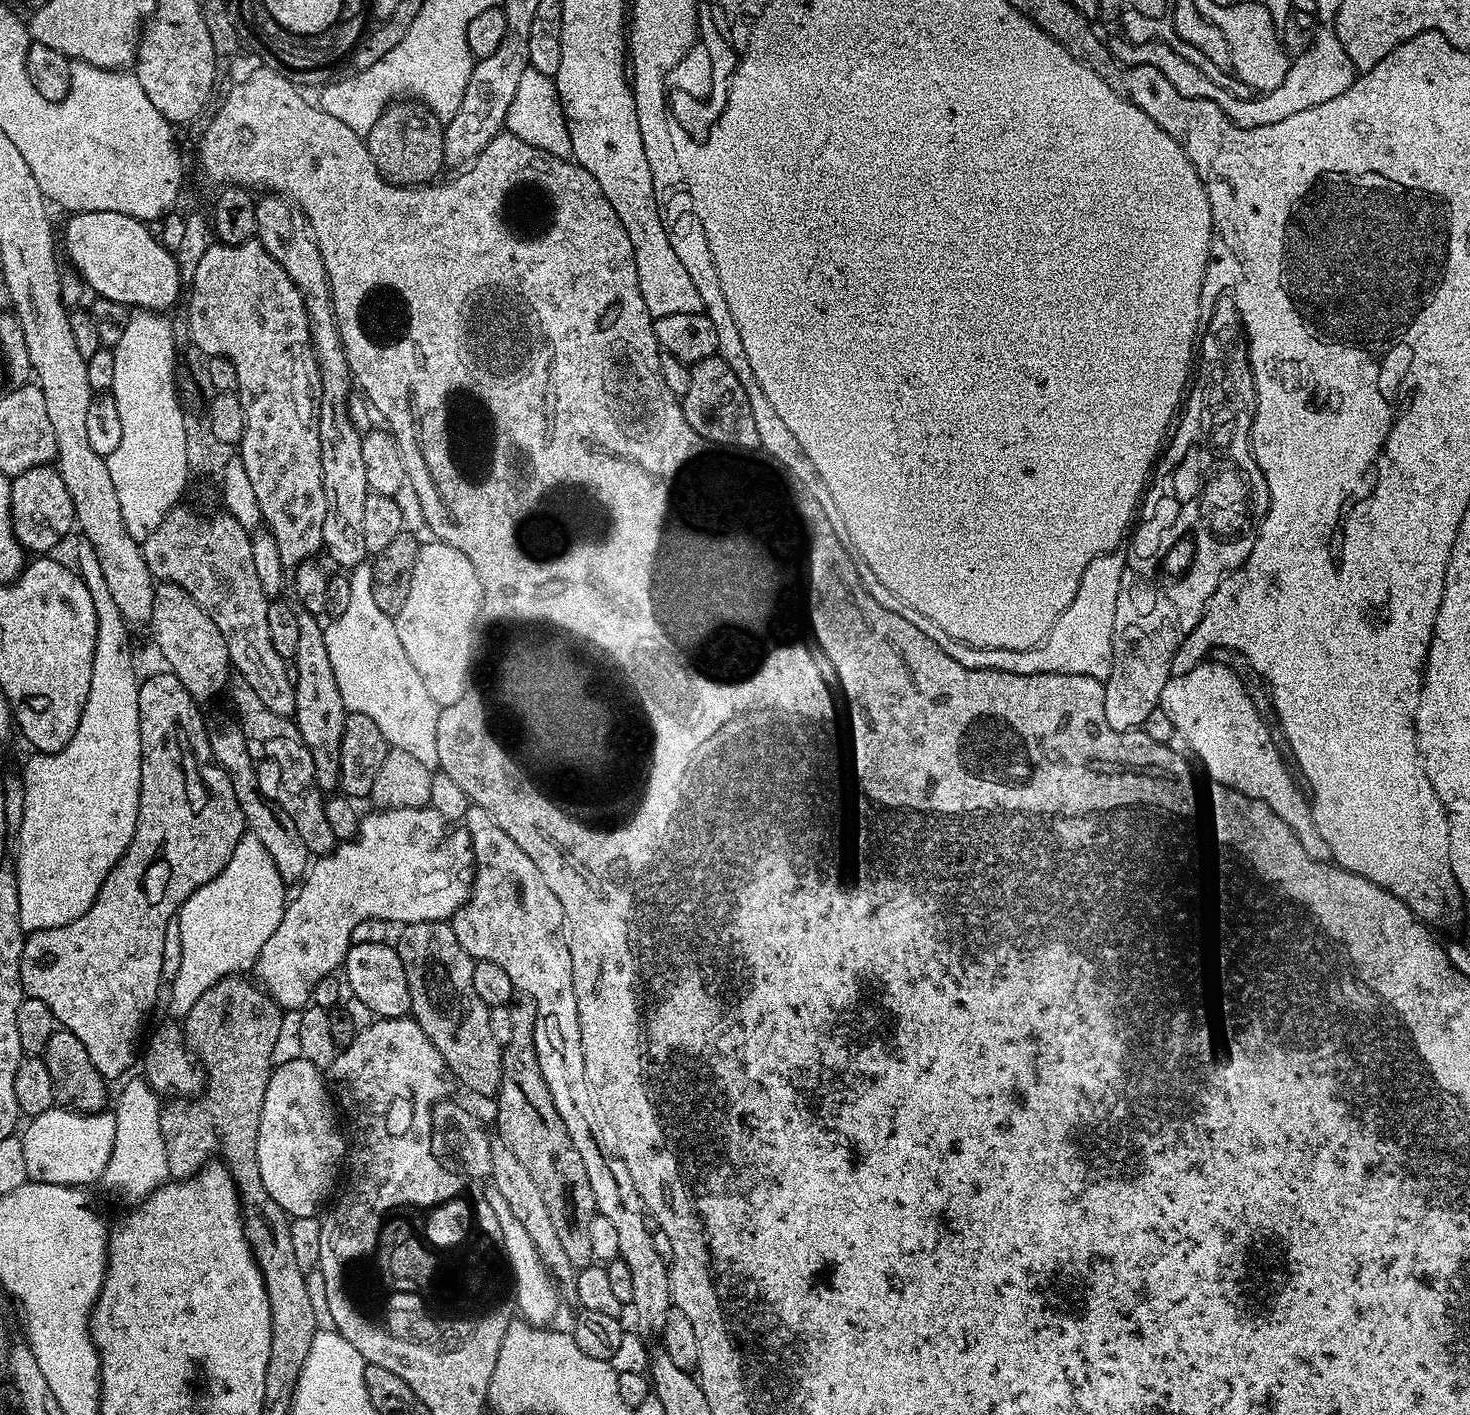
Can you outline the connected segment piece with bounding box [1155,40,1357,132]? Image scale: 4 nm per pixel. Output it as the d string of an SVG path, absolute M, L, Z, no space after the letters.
M1316 40L1309 46L1309 53L1306 50L1301 51L1298 55L1305 67L1283 72L1279 85L1282 86L1282 91L1270 91L1270 96L1266 96L1266 92L1263 93L1257 88L1248 90L1236 88L1218 74L1203 72L1193 64L1181 66L1179 63L1176 65L1160 62L1155 67L1158 74L1172 77L1168 84L1172 84L1172 92L1176 92L1176 96L1180 96L1182 102L1212 105L1215 112L1220 112L1220 116L1224 116L1224 120L1228 120L1228 128L1232 128L1232 132L1260 132L1260 128L1272 128L1272 124L1284 124L1284 120L1292 120L1292 116L1300 116L1300 112L1312 112L1312 108L1319 106L1322 94L1335 94L1349 89L1352 77L1357 75L1357 70L1354 62L1350 62L1346 50L1339 47L1335 49L1336 68L1311 68L1308 66L1312 64L1312 56L1326 51L1327 48L1326 41Z

